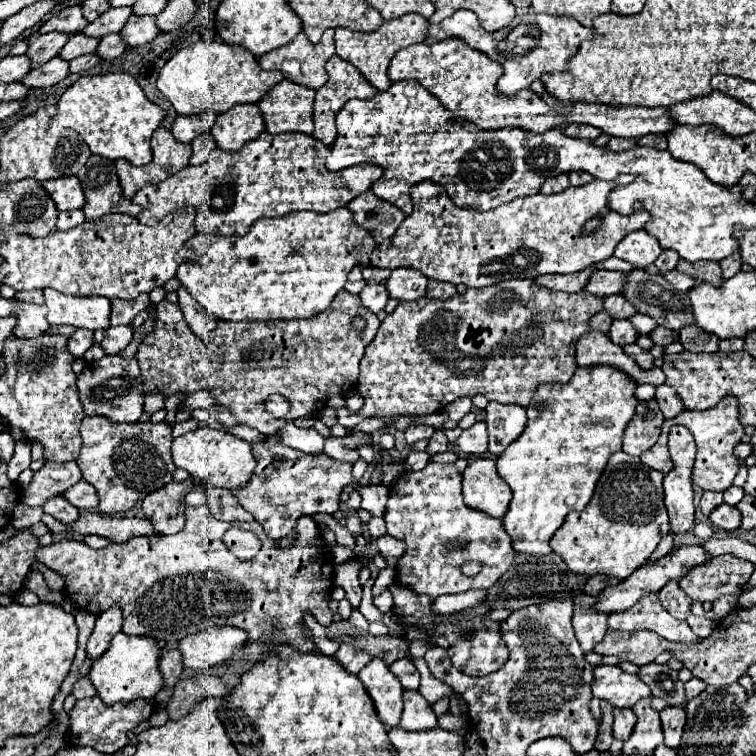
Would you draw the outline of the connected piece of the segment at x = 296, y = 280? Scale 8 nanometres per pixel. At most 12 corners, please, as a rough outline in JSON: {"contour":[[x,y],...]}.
{"contour":[[349,207],[197,233],[177,279],[225,321],[321,313],[365,235]]}

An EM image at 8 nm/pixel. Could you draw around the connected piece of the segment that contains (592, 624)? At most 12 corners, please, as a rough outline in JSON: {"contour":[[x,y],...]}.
{"contour":[[591,595],[575,599],[573,629],[583,653],[607,633],[607,613],[597,613]]}

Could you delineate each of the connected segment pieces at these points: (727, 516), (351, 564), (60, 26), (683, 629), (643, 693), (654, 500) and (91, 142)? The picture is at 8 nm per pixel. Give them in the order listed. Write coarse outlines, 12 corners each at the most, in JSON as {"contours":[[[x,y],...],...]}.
{"contours":[[[721,503],[711,511],[709,521],[731,531],[741,525],[741,513]],[[359,559],[333,565],[333,585],[345,589],[357,609],[361,601]],[[81,7],[51,15],[39,33],[79,33],[87,25]],[[657,593],[609,613],[609,629],[653,629],[669,641],[699,641],[663,609]],[[595,667],[591,689],[613,707],[651,697],[637,675]],[[613,453],[551,549],[627,579],[669,533],[663,473]],[[129,73],[79,77],[49,133],[91,153],[151,161],[165,117]]]}

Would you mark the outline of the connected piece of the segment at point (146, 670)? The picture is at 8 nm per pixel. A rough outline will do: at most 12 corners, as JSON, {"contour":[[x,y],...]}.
{"contour":[[117,633],[89,677],[107,705],[153,699],[161,647]]}

